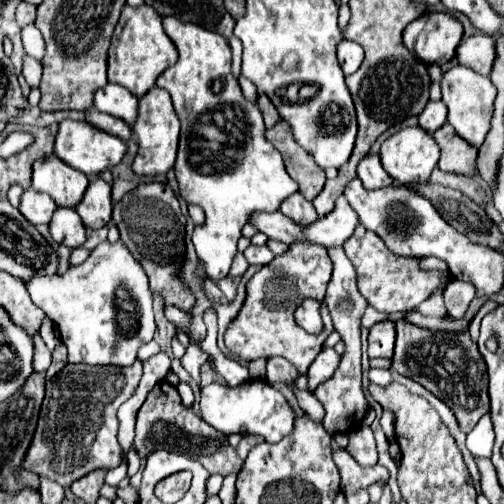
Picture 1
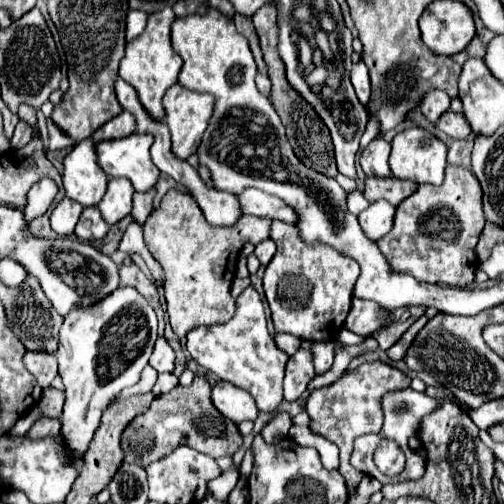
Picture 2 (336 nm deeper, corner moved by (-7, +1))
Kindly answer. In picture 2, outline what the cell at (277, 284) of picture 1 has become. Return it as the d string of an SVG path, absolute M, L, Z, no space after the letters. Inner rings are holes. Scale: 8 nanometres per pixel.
M277 219L271 223L271 239L277 245L277 253L267 265L263 287L275 331L287 331L305 341L335 339L351 309L351 293L359 277L359 265L355 259L345 257L323 243L305 245L299 239L295 225Z

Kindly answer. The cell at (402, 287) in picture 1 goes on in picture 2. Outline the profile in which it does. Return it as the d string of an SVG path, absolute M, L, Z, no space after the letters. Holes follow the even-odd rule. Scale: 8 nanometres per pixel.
M447 165L443 185L439 185L439 187L419 185L413 195L409 195L403 203L399 203L393 229L383 239L379 239L377 245L379 245L381 253L387 257L387 261L391 263L393 271L411 273L411 275L415 275L415 279L425 281L425 283L469 287L473 283L473 277L475 277L475 271L479 265L475 245L477 245L479 235L485 225L481 199L483 199L483 191L481 191L479 181L475 179L473 171L463 165Z

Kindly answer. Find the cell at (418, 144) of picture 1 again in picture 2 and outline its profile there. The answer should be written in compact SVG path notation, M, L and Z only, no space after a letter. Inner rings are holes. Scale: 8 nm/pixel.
M411 127L411 129L397 133L391 145L393 149L389 155L389 167L391 167L393 177L409 179L415 183L431 183L431 185L443 183L445 167L447 167L447 145L441 139L437 139L433 133L421 127Z

